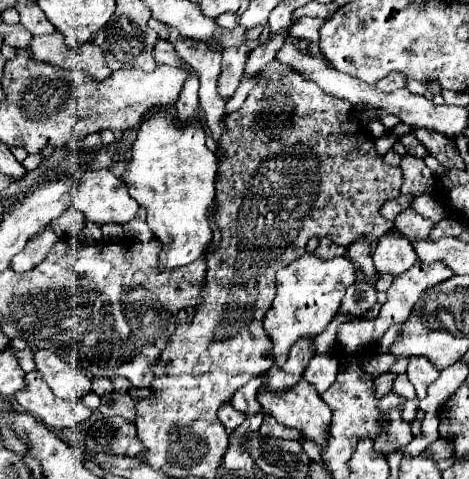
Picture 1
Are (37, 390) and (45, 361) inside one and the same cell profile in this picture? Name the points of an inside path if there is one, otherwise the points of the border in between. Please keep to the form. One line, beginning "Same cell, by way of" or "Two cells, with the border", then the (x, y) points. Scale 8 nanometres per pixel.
Two cells, with the border (35, 369), (42, 375), (42, 380), (48, 385), (54, 396), (64, 400), (83, 400)

